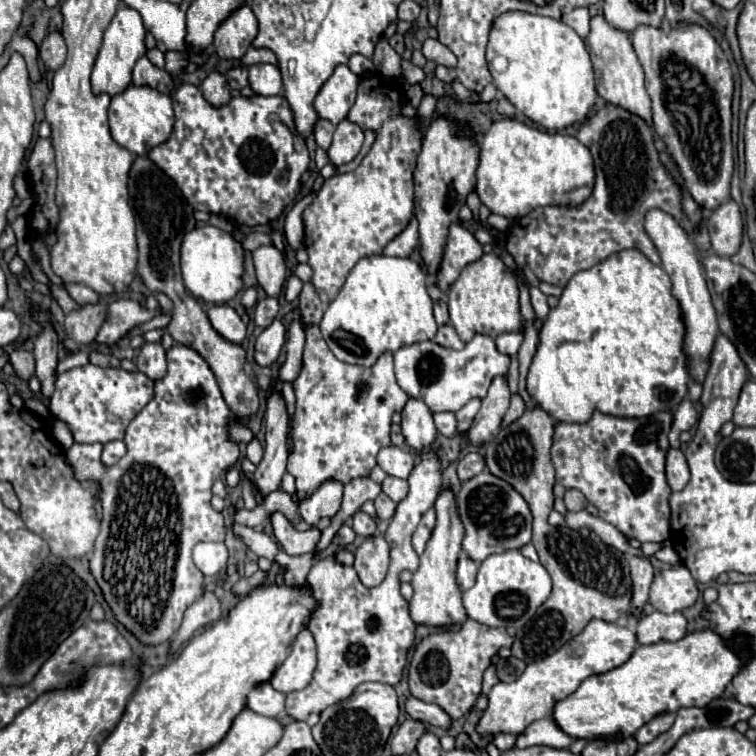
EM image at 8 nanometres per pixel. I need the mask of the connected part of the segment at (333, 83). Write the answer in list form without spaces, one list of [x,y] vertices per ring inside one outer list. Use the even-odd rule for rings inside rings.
[[[338,65],[314,99],[314,109],[318,117],[328,119],[334,125],[346,119],[356,99],[356,87],[358,77],[348,69],[348,65]]]

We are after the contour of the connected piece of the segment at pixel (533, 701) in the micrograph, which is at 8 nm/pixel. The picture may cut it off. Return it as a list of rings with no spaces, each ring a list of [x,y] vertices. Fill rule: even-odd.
[[[592,619],[582,629],[582,633],[578,633],[568,643],[564,643],[554,655],[548,655],[540,661],[530,663],[516,681],[496,683],[488,695],[490,703],[478,723],[478,731],[490,733],[490,735],[496,735],[496,733],[518,735],[532,721],[548,719],[552,715],[554,705],[560,699],[574,693],[586,677],[620,667],[630,659],[636,645],[638,645],[636,633],[630,631],[628,627],[622,627],[618,623],[608,623],[602,619]]]

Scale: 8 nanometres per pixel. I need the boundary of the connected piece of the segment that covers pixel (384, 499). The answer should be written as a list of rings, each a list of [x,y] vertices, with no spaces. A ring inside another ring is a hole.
[[[380,493],[374,499],[374,503],[376,503],[376,513],[378,513],[380,519],[392,519],[392,515],[396,511],[396,503],[386,493]]]

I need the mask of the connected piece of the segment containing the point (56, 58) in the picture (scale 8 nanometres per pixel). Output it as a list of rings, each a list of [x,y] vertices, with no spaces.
[[[56,31],[56,33],[50,33],[42,45],[40,45],[40,59],[44,61],[44,65],[50,69],[50,71],[56,71],[64,59],[66,59],[66,43],[64,43],[64,37]]]

